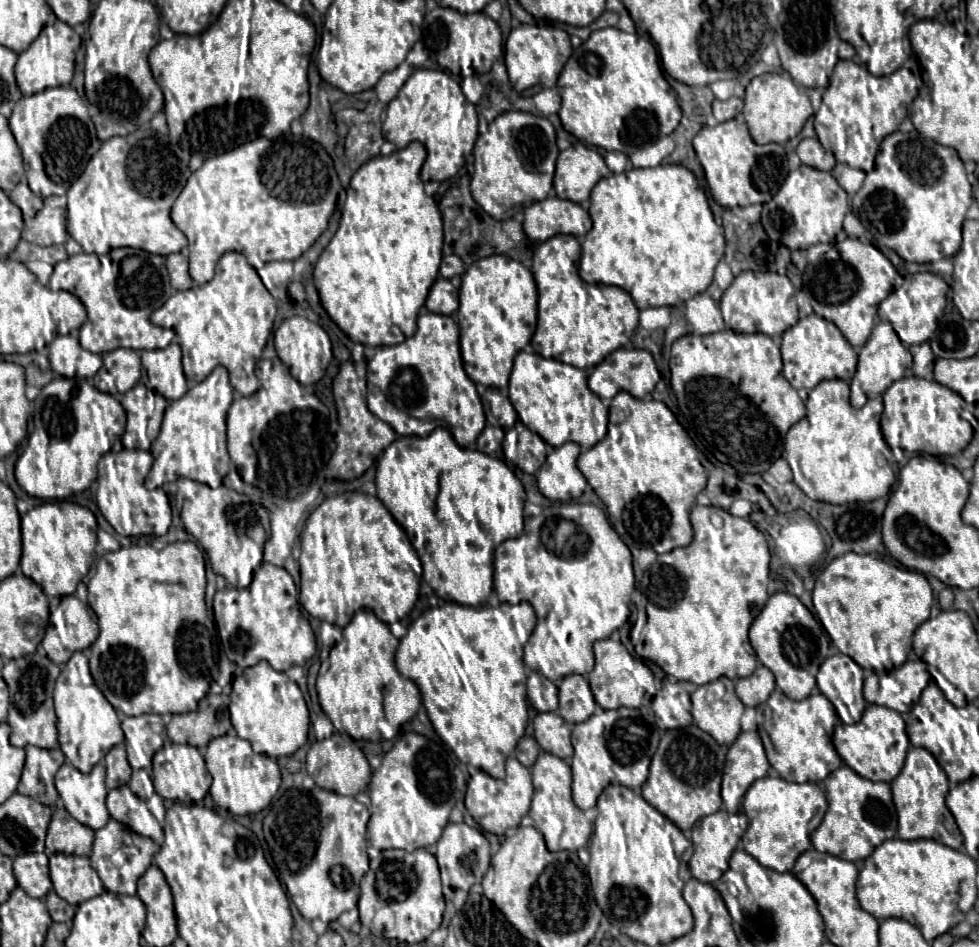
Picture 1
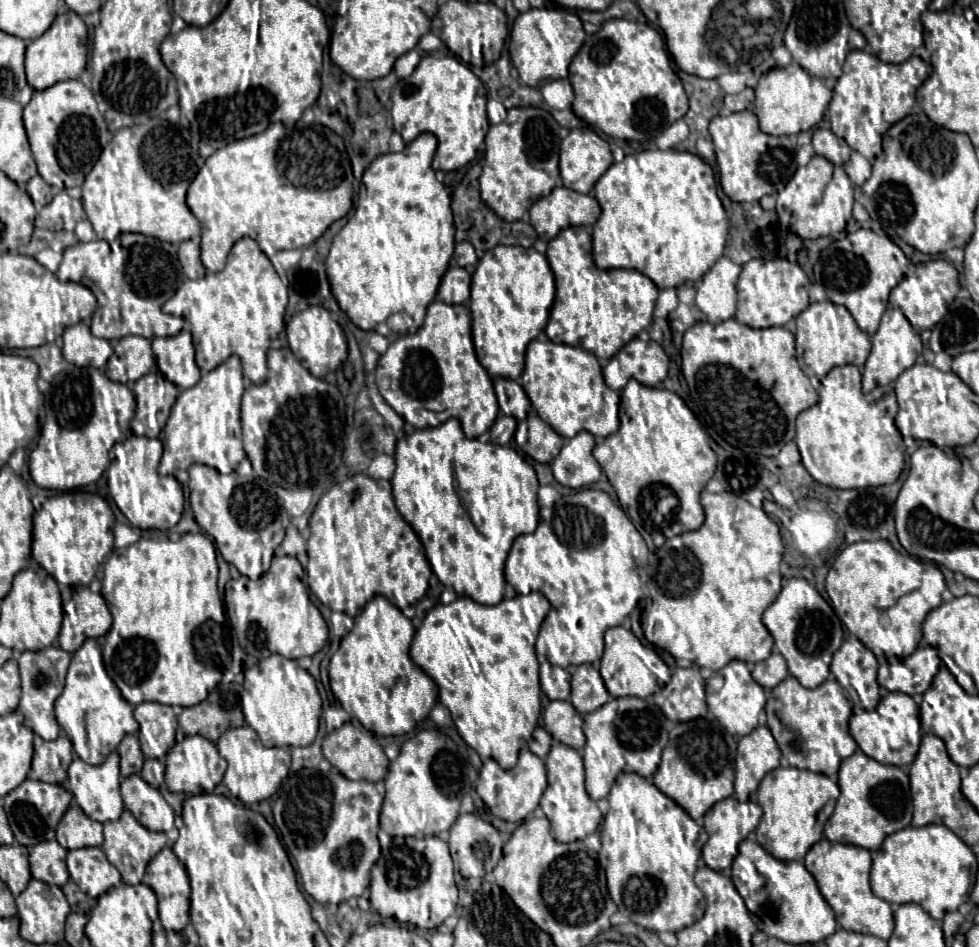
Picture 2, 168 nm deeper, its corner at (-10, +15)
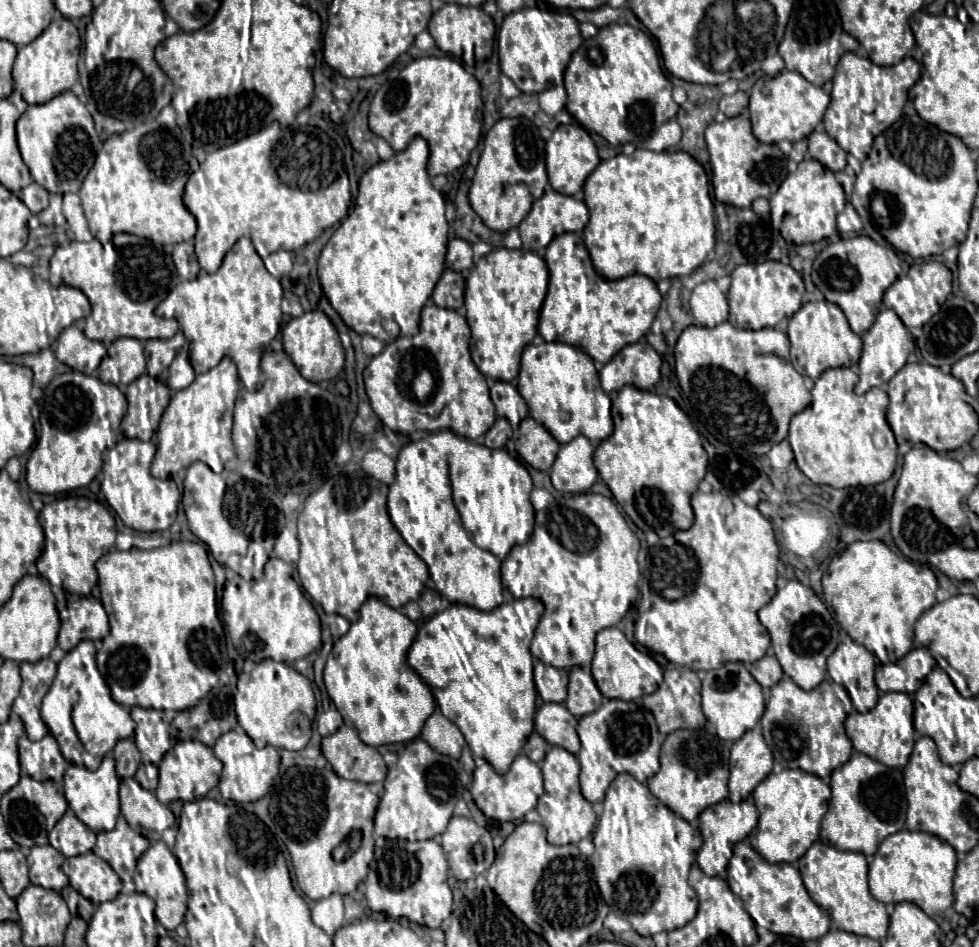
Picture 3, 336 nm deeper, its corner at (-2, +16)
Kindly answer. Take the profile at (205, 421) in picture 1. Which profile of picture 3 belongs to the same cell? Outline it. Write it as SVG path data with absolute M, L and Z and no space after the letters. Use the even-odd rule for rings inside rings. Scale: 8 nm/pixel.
M223 358L213 370L199 374L189 388L175 392L155 435L156 453L151 474L165 479L197 460L205 462L213 472L221 472L227 460L235 458L232 427L237 394L239 376L231 358Z

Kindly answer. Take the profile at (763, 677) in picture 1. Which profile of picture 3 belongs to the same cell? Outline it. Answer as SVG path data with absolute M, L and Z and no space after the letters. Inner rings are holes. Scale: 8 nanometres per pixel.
M767 654L767 656L763 656L761 660L753 662L753 664L749 666L749 672L751 672L753 678L755 678L761 686L765 686L765 688L777 684L777 682L781 680L781 676L783 676L781 664L779 664L777 658L771 656L771 654Z

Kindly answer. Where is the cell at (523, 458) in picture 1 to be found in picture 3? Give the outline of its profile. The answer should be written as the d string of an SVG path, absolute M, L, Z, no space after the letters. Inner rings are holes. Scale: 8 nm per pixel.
M531 416L521 420L521 424L513 431L512 439L515 441L519 456L533 468L541 472L549 472L555 456L559 452L559 442Z

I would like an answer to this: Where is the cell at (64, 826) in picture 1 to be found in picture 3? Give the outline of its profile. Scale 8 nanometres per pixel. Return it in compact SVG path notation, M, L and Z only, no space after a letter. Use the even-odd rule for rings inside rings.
M71 810L59 820L48 834L49 844L63 856L79 856L95 846L95 832L89 830Z

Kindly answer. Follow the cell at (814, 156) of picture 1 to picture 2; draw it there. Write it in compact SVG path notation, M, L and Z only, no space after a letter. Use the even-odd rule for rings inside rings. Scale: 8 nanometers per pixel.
M815 129L813 133L813 149L817 155L827 157L835 165L843 165L849 159L849 145L837 137L831 129Z

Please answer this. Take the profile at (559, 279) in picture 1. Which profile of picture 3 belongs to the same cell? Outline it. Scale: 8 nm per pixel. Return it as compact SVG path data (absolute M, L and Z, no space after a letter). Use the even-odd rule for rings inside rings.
M573 232L551 240L545 262L549 268L549 290L538 320L538 334L547 342L557 340L577 346L593 360L605 364L623 346L637 342L649 332L663 300L651 278L643 274L631 274L621 280L599 276L583 246L583 238Z

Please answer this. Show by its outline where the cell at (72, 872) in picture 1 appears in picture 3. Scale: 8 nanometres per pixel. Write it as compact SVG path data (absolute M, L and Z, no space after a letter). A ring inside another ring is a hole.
M93 852L67 858L63 872L69 876L69 884L93 904L113 900L121 892L121 880L113 868Z

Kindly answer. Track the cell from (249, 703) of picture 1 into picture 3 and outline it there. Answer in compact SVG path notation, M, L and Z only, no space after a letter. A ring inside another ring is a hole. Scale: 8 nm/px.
M247 658L244 660L243 671L237 673L237 691L233 695L241 728L255 746L269 744L285 750L305 748L315 718L315 694L311 682L289 664L279 664L275 660L263 660L257 664Z

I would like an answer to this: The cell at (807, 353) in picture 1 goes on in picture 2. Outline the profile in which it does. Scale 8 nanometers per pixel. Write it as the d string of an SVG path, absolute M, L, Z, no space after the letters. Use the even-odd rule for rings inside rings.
M821 301L821 303L811 303L803 313L797 315L797 331L795 331L795 341L797 341L797 361L803 369L805 375L815 375L823 379L833 367L837 365L863 365L869 357L871 351L871 341L869 335L863 333L851 313L835 305L831 301Z

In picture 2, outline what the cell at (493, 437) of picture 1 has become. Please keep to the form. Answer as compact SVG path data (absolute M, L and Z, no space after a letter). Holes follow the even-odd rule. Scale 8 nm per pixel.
M499 415L497 421L493 423L491 427L491 441L497 443L497 445L505 445L511 441L513 433L515 433L515 427L517 427L517 419L515 417L509 417L509 415Z

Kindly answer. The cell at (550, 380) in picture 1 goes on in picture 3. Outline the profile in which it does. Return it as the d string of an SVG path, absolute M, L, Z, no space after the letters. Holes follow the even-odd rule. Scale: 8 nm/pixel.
M543 342L539 346L529 344L521 358L521 372L517 378L517 390L525 398L529 406L529 414L543 424L559 444L571 442L575 436L587 436L593 442L601 442L613 432L613 420L611 417L611 400L608 394L603 392L595 370L593 360L579 350L577 346L569 346L563 342Z

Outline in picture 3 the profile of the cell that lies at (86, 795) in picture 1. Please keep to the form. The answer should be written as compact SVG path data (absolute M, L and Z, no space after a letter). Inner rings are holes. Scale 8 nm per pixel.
M105 756L101 766L97 770L87 770L83 766L71 764L65 772L63 778L63 788L65 788L65 798L69 808L75 812L75 816L89 826L93 832L103 832L103 830L113 830L119 818L119 778L115 774L115 760L113 756Z

